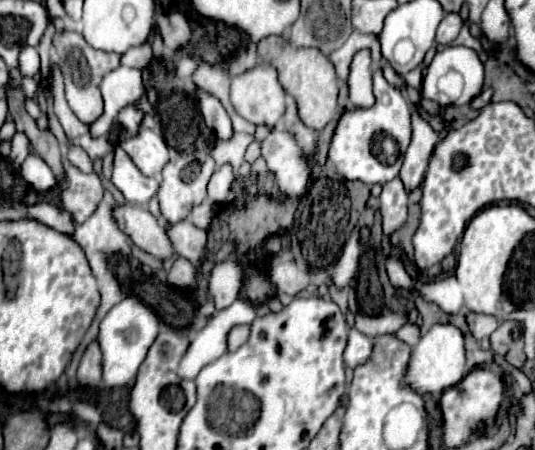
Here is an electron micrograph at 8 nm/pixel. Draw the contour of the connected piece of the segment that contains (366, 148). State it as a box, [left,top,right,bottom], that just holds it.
[328,72,412,184]

